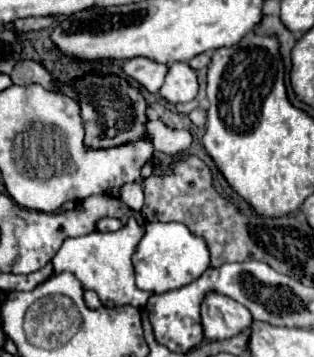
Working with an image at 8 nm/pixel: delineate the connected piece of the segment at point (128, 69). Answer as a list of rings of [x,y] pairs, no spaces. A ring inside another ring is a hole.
[[[132,58],[132,60],[124,60],[122,70],[126,76],[130,76],[132,80],[136,80],[142,88],[146,88],[150,94],[156,94],[164,82],[164,76],[168,72],[166,64],[158,64],[158,62],[148,62],[148,58]]]

